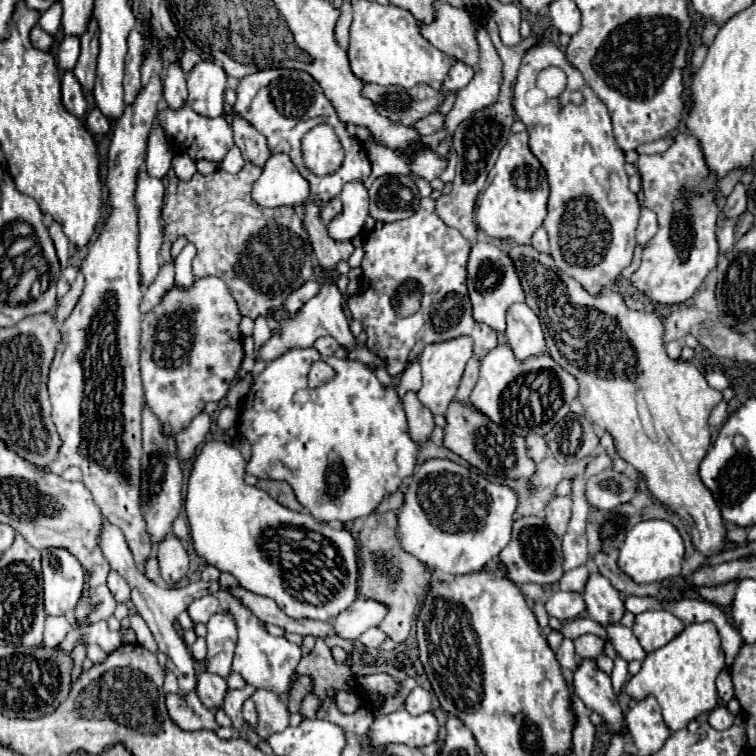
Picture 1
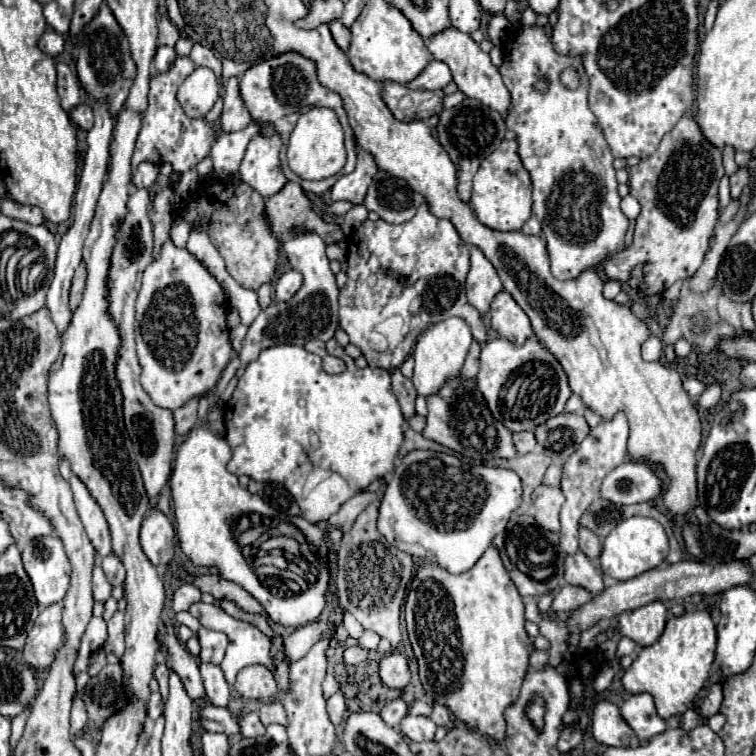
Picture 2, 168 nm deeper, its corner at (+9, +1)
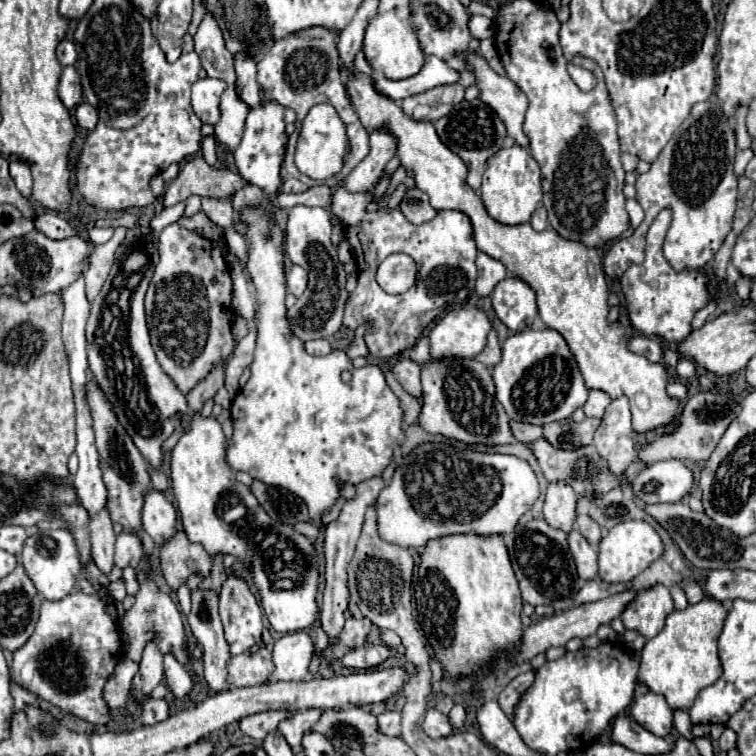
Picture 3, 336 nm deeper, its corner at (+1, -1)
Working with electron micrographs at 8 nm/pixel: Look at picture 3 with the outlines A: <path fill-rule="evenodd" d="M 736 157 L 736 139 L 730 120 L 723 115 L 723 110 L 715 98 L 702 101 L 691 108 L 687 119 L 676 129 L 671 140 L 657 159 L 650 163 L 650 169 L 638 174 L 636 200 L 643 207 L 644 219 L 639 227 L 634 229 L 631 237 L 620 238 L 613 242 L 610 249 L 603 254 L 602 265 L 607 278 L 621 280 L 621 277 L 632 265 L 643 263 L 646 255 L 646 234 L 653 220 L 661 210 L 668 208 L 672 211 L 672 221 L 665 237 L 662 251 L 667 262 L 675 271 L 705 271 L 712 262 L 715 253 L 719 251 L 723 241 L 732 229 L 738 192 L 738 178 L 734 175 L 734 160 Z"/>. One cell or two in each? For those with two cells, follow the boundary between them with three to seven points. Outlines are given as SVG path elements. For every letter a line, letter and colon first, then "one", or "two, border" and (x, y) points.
A: one

